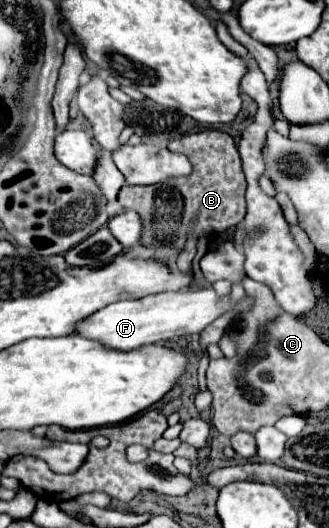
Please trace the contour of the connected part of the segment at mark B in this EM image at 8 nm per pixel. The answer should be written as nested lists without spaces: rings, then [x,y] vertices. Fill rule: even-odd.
[[[205,129],[199,133],[183,135],[169,143],[171,151],[183,153],[193,163],[193,173],[187,177],[167,179],[155,185],[125,185],[119,191],[119,203],[125,209],[135,209],[143,217],[143,237],[145,247],[155,249],[155,259],[167,261],[173,253],[181,251],[185,245],[185,233],[195,221],[195,235],[223,233],[227,227],[243,221],[245,205],[245,187],[239,151],[231,135],[219,129]],[[157,241],[157,243],[149,243]]]

